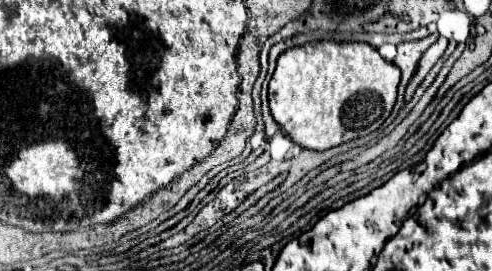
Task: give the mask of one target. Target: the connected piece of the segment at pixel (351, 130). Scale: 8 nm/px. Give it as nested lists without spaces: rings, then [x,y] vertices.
[[[311,42],[285,50],[277,58],[277,68],[269,82],[269,108],[273,120],[295,144],[321,152],[377,130],[391,114],[399,80],[399,68],[383,60],[377,48],[365,42]]]

